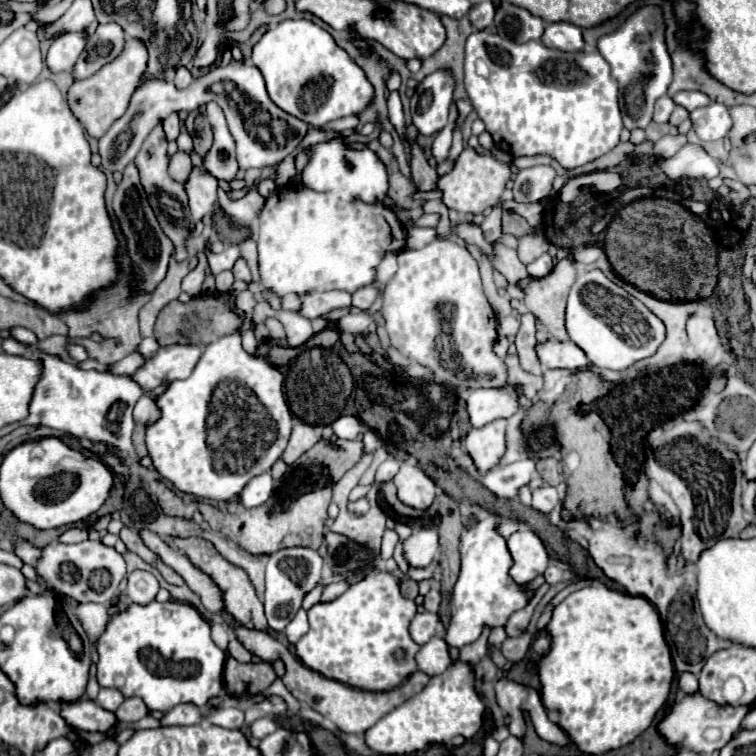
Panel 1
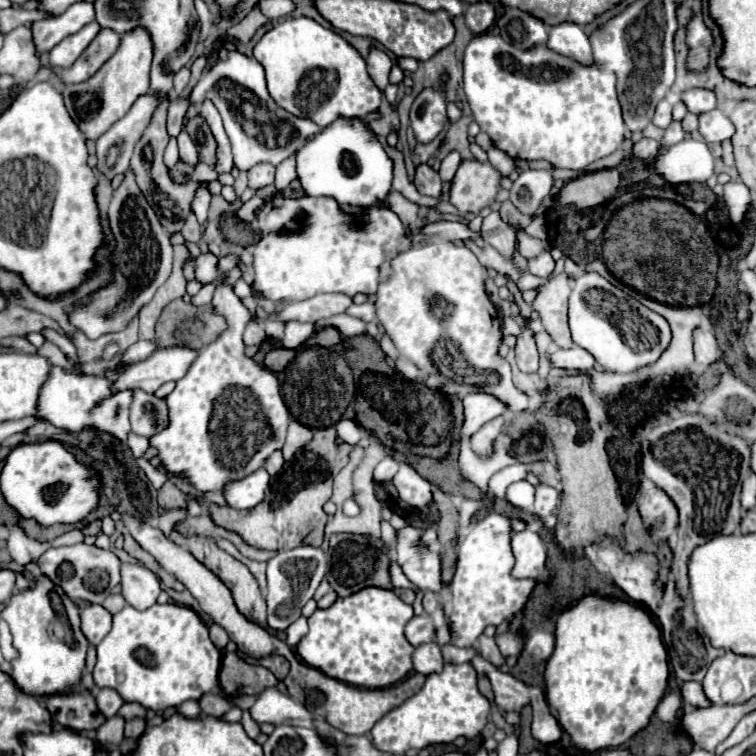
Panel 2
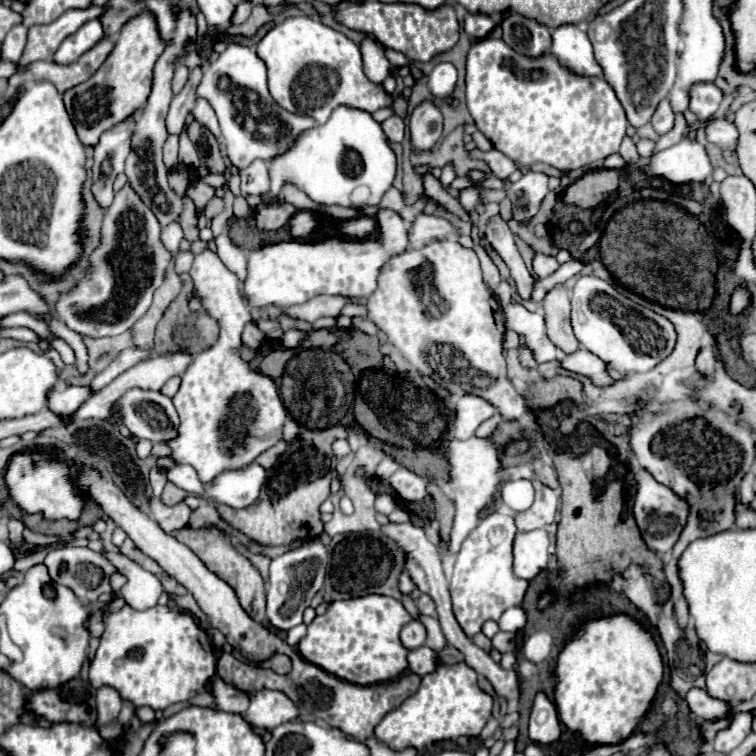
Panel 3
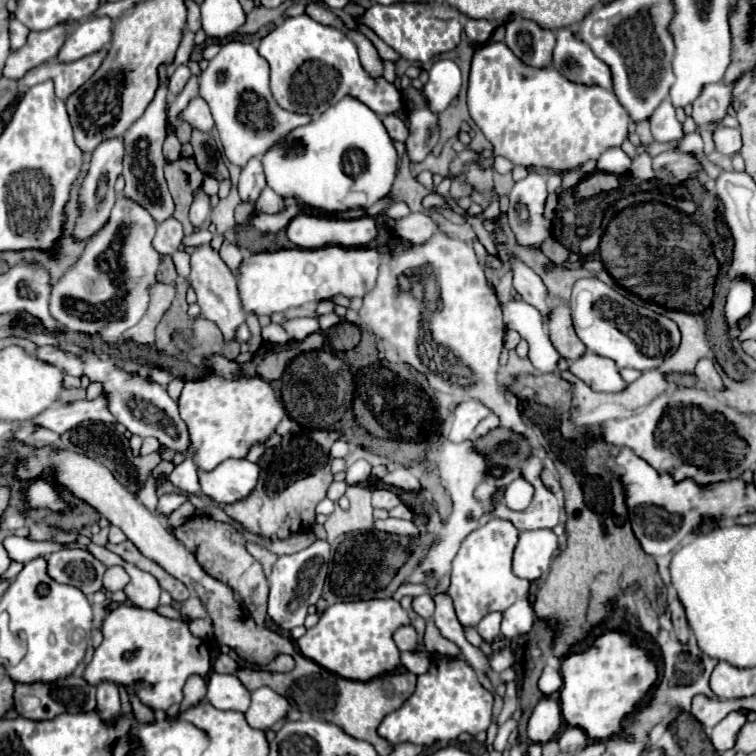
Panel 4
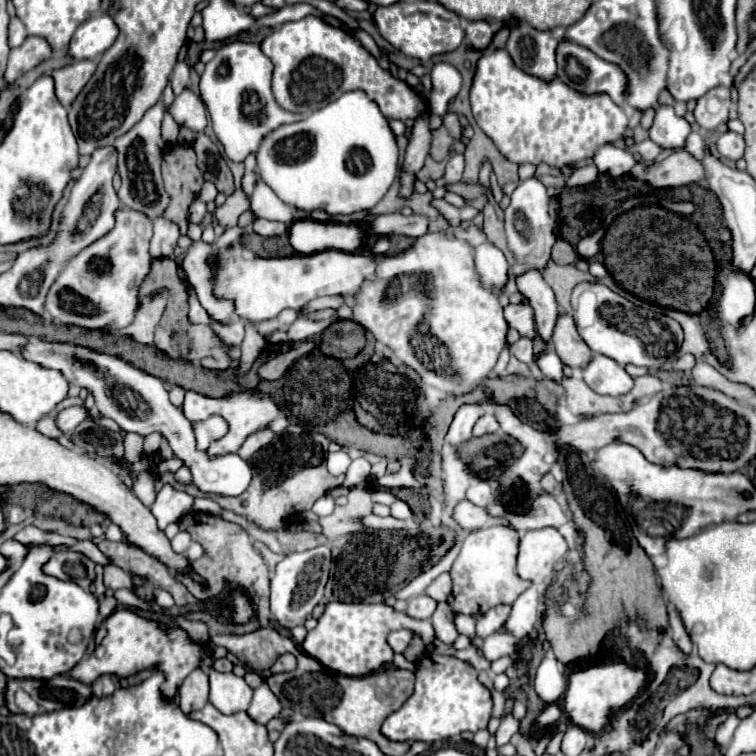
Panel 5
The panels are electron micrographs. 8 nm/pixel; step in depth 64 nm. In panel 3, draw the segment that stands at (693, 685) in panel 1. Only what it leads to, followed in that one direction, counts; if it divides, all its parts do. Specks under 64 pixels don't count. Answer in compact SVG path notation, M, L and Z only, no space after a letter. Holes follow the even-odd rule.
M694 688L692 692L688 692L686 702L688 702L692 714L698 720L702 720L702 722L716 722L716 720L724 718L732 710L732 706L734 706L732 702L714 700L704 690L698 690L698 688Z

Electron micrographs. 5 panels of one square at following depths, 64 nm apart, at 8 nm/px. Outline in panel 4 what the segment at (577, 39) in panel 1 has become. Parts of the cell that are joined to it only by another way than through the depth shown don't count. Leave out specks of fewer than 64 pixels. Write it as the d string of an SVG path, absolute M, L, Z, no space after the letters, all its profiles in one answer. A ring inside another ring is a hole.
M562 28L556 34L554 68L570 82L584 86L602 86L612 92L612 72L608 64L598 60L588 44L576 40L570 28Z

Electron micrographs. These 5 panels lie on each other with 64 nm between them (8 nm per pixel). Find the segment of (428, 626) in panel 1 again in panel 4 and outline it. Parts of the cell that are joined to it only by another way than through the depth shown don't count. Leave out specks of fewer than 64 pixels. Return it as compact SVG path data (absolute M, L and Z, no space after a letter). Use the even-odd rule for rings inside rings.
M402 626L394 632L392 640L396 642L398 650L404 652L404 650L414 650L416 648L416 630L414 626Z

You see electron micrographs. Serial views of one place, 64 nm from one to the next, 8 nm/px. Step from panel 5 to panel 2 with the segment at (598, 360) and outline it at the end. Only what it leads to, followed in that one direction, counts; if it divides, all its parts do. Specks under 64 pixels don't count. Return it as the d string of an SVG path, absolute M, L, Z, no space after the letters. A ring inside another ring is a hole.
M572 346L568 350L562 350L562 348L556 348L552 354L550 354L550 360L554 366L558 368L568 368L568 370L578 370L578 372L590 372L594 366L596 366L596 360L590 352L586 352L584 348L580 346Z

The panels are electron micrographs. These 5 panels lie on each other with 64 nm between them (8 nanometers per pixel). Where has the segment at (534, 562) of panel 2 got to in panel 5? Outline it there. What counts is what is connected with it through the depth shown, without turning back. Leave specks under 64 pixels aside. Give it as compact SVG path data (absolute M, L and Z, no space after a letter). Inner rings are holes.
M556 528L526 530L520 536L518 576L534 584L546 584L568 562L568 544Z

